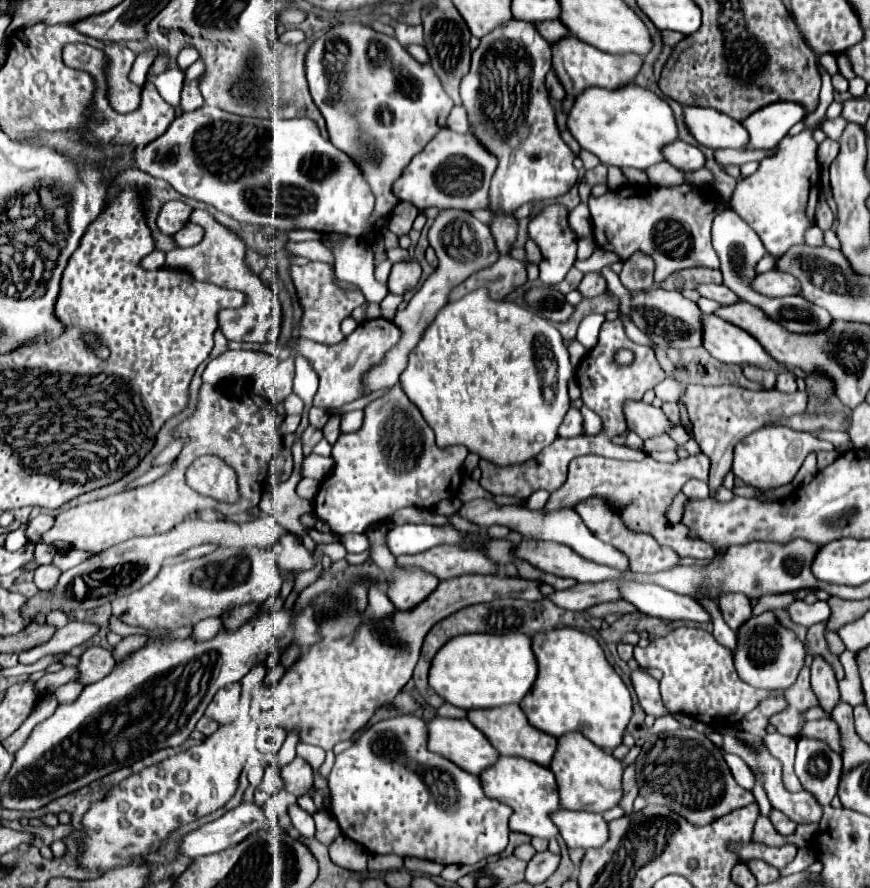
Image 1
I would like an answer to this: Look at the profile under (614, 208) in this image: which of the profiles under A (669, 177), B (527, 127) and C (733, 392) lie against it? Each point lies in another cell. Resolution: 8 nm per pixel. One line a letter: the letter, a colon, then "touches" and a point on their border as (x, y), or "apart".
A: touches (666, 186)
B: apart
C: apart

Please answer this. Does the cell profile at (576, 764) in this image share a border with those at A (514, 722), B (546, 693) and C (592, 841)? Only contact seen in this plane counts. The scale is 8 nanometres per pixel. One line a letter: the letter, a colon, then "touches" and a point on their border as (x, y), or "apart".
A: touches (554, 752)
B: touches (587, 738)
C: touches (580, 810)

